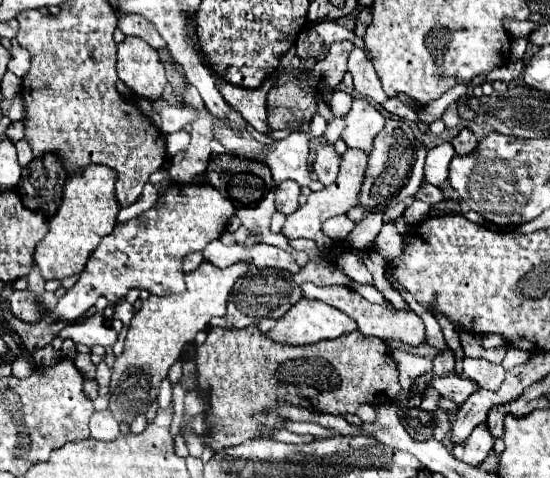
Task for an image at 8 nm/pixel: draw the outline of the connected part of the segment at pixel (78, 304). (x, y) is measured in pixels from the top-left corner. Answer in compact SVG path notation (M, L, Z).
M170 183L160 193L160 199L152 209L130 219L128 223L116 225L114 231L100 241L100 245L88 257L76 285L58 299L54 309L46 309L44 317L52 317L56 321L74 321L84 315L100 295L104 295L110 303L116 303L132 287L148 289L154 295L182 293L186 289L182 271L184 255L202 251L206 243L220 237L232 213L232 201L210 185Z

